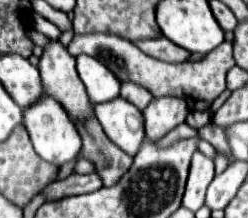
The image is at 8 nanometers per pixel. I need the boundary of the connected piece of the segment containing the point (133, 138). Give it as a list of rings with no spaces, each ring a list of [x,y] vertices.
[[[114,98],[94,106],[96,118],[102,124],[106,136],[122,148],[128,156],[136,156],[144,142],[144,118],[142,112],[124,98]]]

